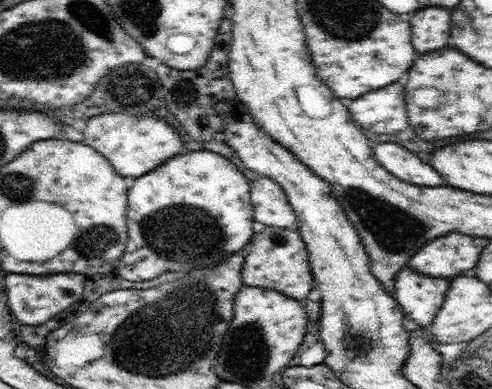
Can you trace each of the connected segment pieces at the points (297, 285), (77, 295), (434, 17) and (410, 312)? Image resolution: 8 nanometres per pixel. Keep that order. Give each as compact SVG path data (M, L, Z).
M266 226L262 232L253 235L248 247L241 274L243 284L263 289L276 289L296 301L307 298L310 290L316 286L316 282L309 265L306 245L298 230Z
M8 274L3 278L4 292L7 296L8 306L14 316L20 320L22 326L34 326L50 320L58 312L66 310L74 302L82 298L86 278L82 274Z
M440 6L418 10L412 18L412 44L416 52L432 52L444 48L450 40L450 12Z
M408 264L400 269L395 280L394 297L405 312L408 323L422 328L432 324L436 313L444 303L446 290L449 287L448 282L450 281L445 278L434 278L419 273Z

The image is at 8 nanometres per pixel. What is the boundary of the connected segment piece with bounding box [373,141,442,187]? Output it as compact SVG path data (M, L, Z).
M396 142L378 143L373 148L373 153L380 165L398 178L398 181L424 187L436 187L442 184L442 178L430 164L424 164L414 152L408 152Z

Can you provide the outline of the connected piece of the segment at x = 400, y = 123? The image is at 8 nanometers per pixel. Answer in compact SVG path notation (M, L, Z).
M398 82L394 86L386 86L386 90L374 90L353 99L348 108L359 126L370 132L398 134L410 126L404 86Z

